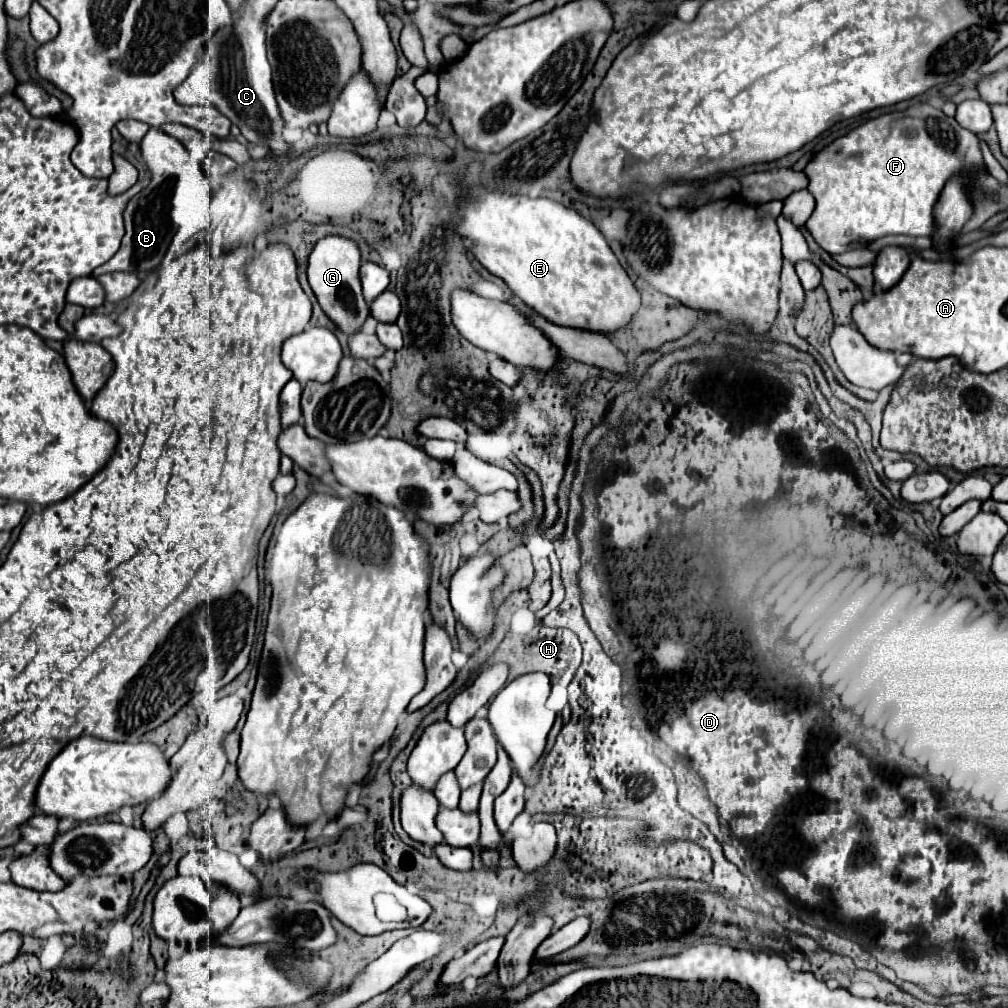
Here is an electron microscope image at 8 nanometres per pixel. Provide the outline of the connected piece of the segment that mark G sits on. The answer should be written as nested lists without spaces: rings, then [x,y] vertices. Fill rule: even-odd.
[[[342,235],[322,237],[314,245],[314,249],[308,257],[308,283],[310,283],[312,291],[316,293],[320,307],[348,335],[360,331],[370,313],[368,305],[362,297],[362,287],[360,287],[360,279],[358,279],[360,261],[362,261],[362,255],[360,255],[360,247],[356,245],[356,241],[342,237]]]

